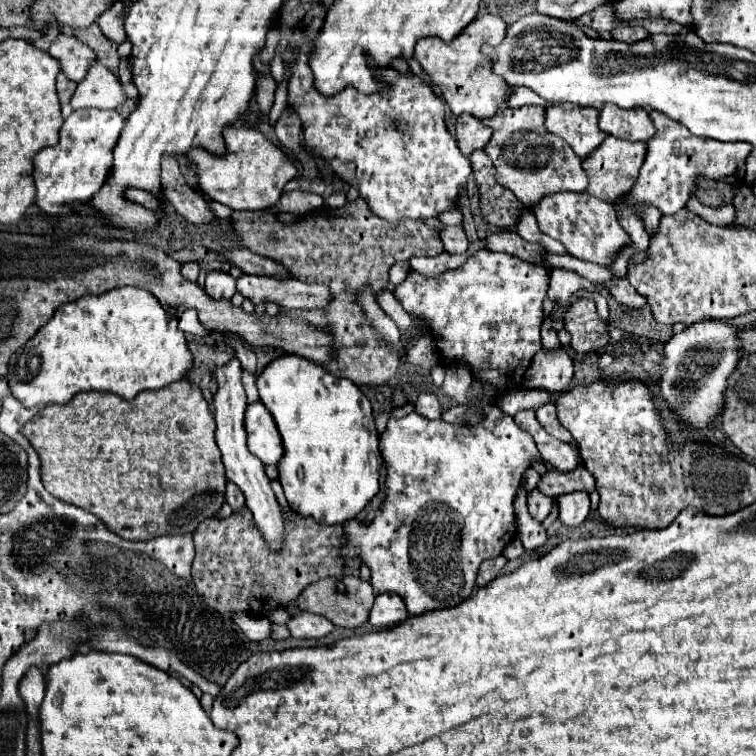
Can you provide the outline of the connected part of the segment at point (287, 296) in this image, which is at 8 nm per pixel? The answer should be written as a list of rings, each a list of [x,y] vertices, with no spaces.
[[[241,276],[237,280],[237,290],[245,298],[251,298],[253,304],[277,302],[289,310],[313,310],[327,306],[333,300],[329,286],[305,284],[297,278],[281,282],[265,276]]]

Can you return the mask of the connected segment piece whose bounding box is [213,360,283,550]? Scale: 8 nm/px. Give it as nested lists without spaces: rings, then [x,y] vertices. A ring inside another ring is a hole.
[[[231,360],[225,366],[217,366],[217,370],[213,372],[213,378],[219,386],[217,394],[215,394],[215,422],[217,422],[215,440],[217,440],[217,446],[223,454],[227,480],[235,482],[239,486],[239,490],[245,494],[245,504],[253,512],[253,518],[255,518],[261,534],[265,536],[267,544],[271,546],[271,550],[279,550],[281,548],[281,538],[283,538],[281,508],[277,504],[277,498],[275,498],[273,490],[271,490],[271,484],[269,484],[269,478],[265,474],[263,462],[257,456],[253,456],[247,448],[247,430],[245,430],[247,396],[245,396],[245,390],[243,390],[241,374],[243,374],[243,368],[241,368],[239,360]]]

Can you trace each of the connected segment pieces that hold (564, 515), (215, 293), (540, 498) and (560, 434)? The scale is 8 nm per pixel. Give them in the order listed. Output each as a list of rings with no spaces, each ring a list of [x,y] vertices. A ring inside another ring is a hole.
[[[571,492],[557,498],[559,506],[559,520],[565,526],[581,526],[589,514],[589,494],[585,492]]]
[[[211,270],[205,278],[205,290],[211,298],[231,298],[235,294],[235,278],[221,270]]]
[[[537,488],[529,492],[529,514],[537,522],[543,522],[547,518],[547,514],[551,512],[551,508],[553,508],[553,498],[549,498],[545,494],[539,494]]]
[[[553,402],[537,408],[535,414],[537,414],[539,424],[541,424],[551,436],[559,438],[561,442],[571,442],[571,440],[573,440],[573,436],[569,434],[569,430],[565,430],[565,426],[561,426],[561,422],[559,422],[559,418],[557,418],[557,408],[555,408]]]

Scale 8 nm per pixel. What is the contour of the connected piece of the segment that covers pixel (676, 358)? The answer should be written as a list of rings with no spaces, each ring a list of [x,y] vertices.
[[[715,320],[695,322],[665,344],[661,396],[681,416],[683,422],[705,430],[713,422],[713,416],[723,410],[723,390],[727,386],[729,374],[739,360],[739,346],[741,342],[735,336],[735,328]]]

